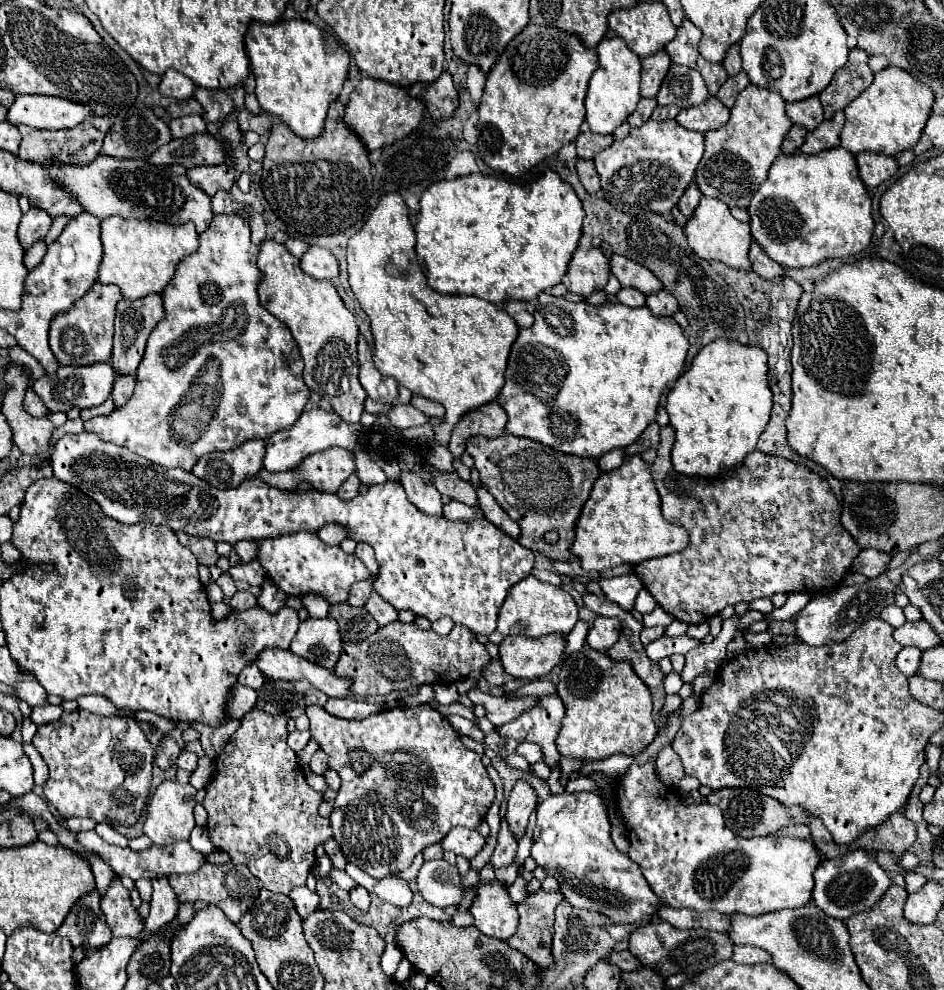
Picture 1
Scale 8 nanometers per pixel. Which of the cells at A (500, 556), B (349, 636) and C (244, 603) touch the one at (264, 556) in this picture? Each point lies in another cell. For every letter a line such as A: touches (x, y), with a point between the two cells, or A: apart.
A: touches (288, 532)
B: touches (338, 602)
C: apart

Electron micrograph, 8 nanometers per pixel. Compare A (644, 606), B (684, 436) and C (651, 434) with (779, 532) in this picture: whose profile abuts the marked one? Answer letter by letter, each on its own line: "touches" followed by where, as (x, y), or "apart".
A: touches (650, 594)
B: touches (697, 476)
C: touches (659, 436)

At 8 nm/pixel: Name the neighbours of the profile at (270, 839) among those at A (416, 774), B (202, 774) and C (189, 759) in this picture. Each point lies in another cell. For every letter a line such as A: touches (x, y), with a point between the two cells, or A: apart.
A: touches (330, 826)
B: touches (212, 775)
C: apart

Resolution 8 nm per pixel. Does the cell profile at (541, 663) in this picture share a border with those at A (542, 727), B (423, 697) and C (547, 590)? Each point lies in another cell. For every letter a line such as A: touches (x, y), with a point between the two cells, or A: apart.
A: apart
B: apart
C: touches (536, 637)

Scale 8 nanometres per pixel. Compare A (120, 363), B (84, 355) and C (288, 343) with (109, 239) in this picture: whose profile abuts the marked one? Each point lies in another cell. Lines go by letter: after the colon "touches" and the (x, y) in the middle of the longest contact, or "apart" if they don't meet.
A: touches (141, 296)
B: touches (112, 284)
C: touches (179, 262)

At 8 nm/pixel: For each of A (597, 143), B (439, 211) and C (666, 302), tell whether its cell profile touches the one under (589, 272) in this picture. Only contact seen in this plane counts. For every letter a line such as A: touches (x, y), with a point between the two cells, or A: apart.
A: apart
B: touches (568, 264)
C: apart

